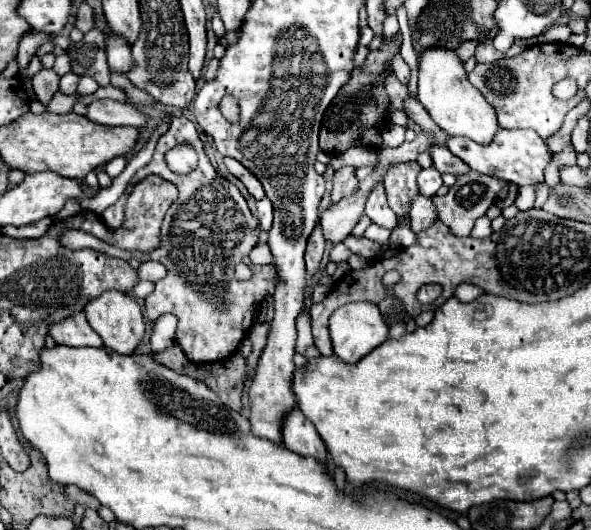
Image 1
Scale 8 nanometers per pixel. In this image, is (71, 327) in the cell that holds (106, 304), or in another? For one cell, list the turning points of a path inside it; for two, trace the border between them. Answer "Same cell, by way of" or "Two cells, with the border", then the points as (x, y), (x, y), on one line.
Two cells, with the border (84, 311), (88, 324), (104, 341), (104, 347)

